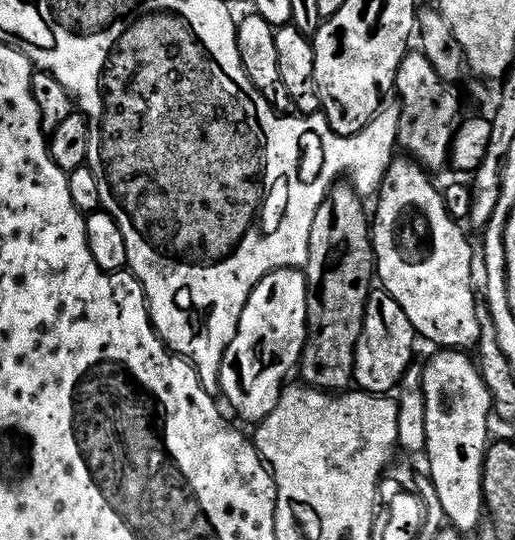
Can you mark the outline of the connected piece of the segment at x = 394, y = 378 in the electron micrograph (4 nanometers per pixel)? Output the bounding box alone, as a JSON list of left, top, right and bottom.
[354,291,417,395]

